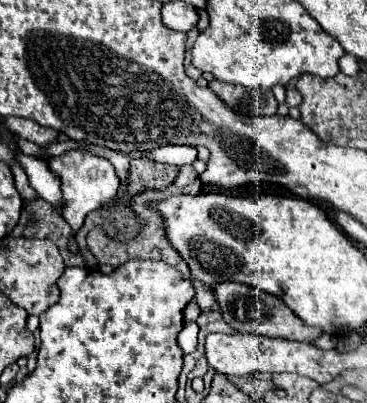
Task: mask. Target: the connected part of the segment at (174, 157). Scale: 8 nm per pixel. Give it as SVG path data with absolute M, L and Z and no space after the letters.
M162 146L146 154L152 160L162 160L166 164L184 166L192 164L197 159L197 149L193 146Z

